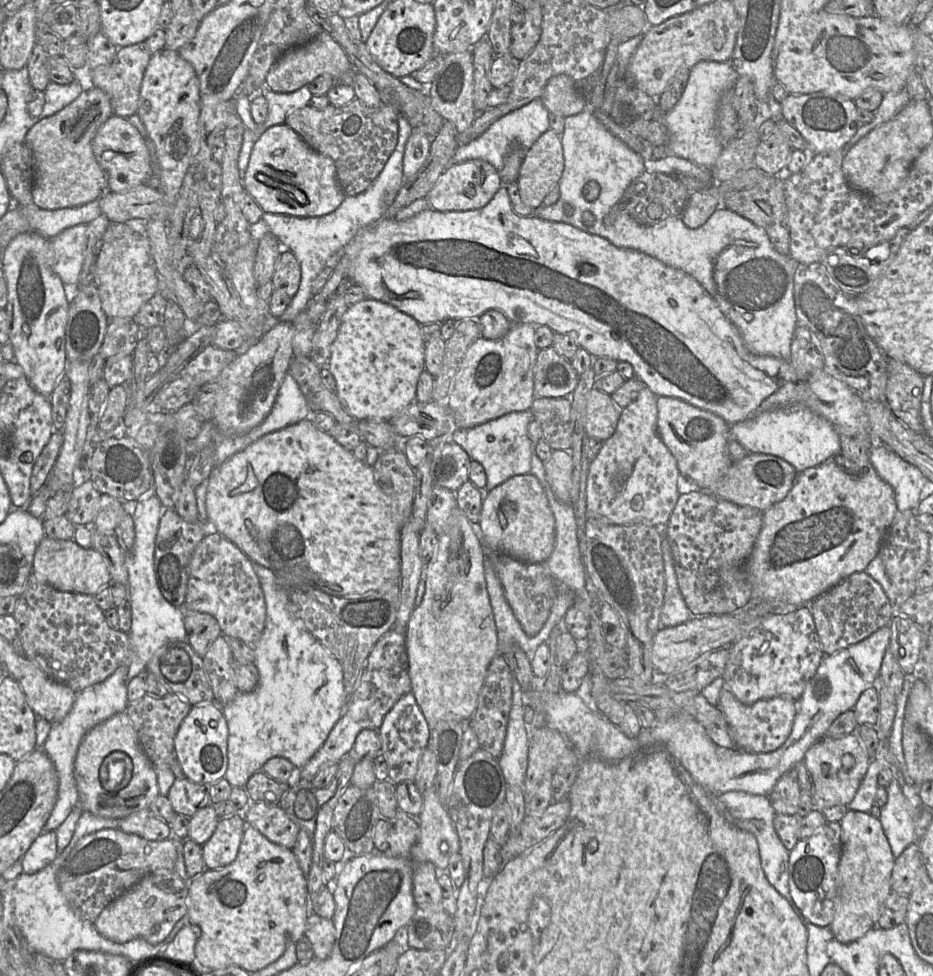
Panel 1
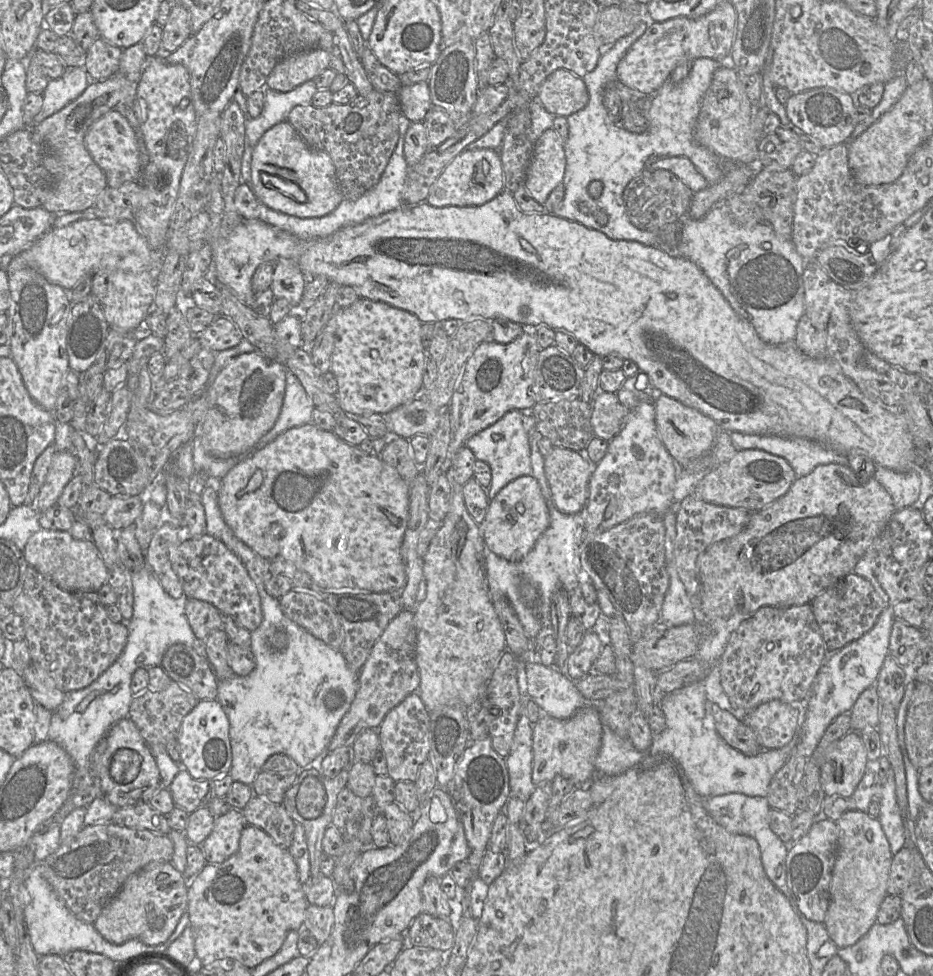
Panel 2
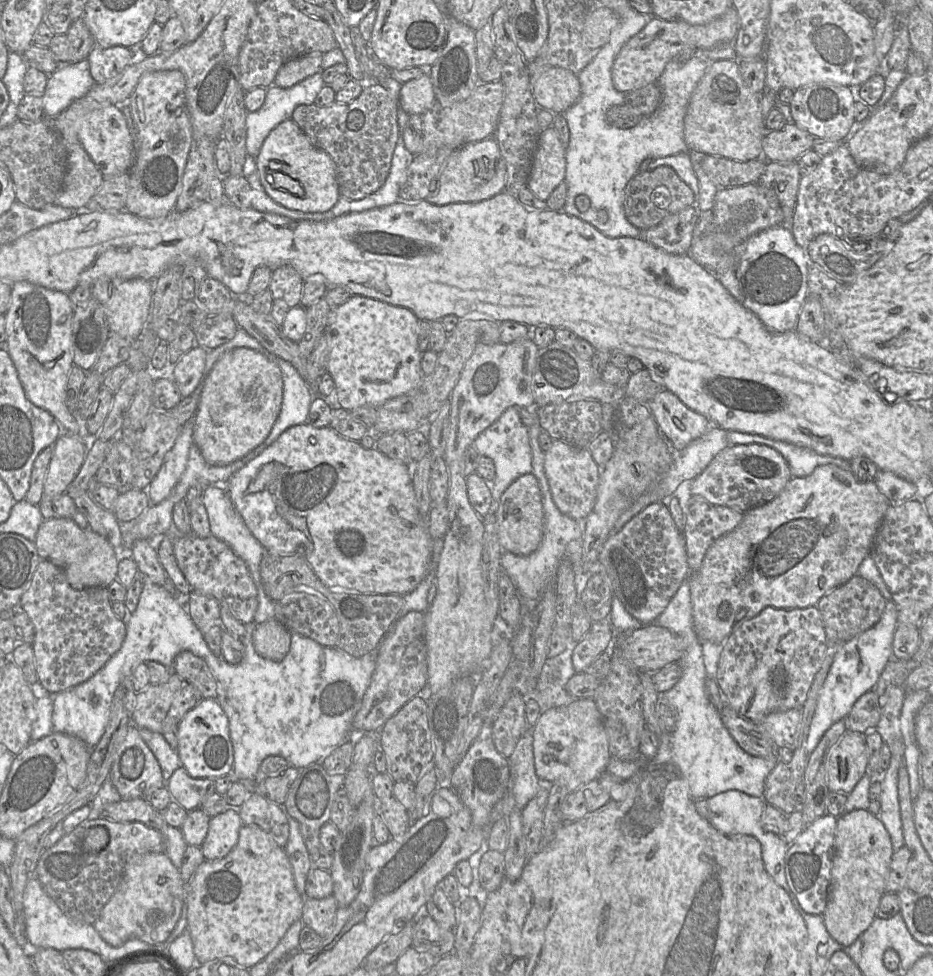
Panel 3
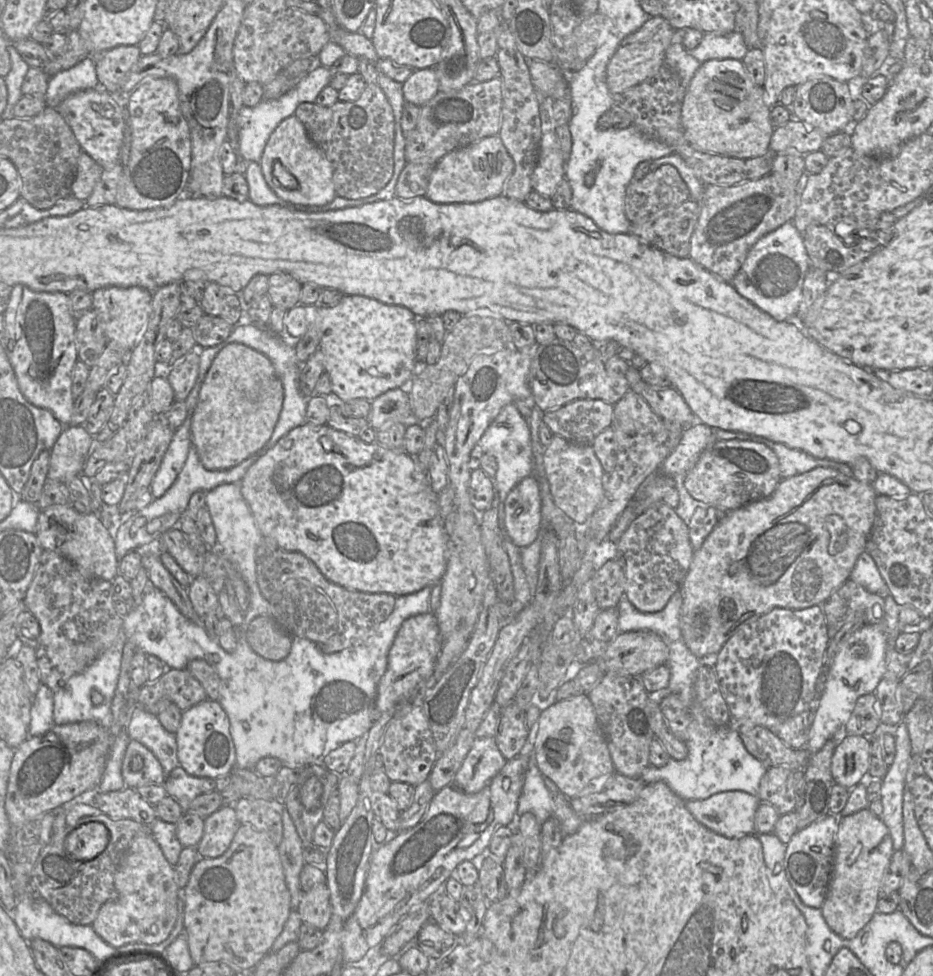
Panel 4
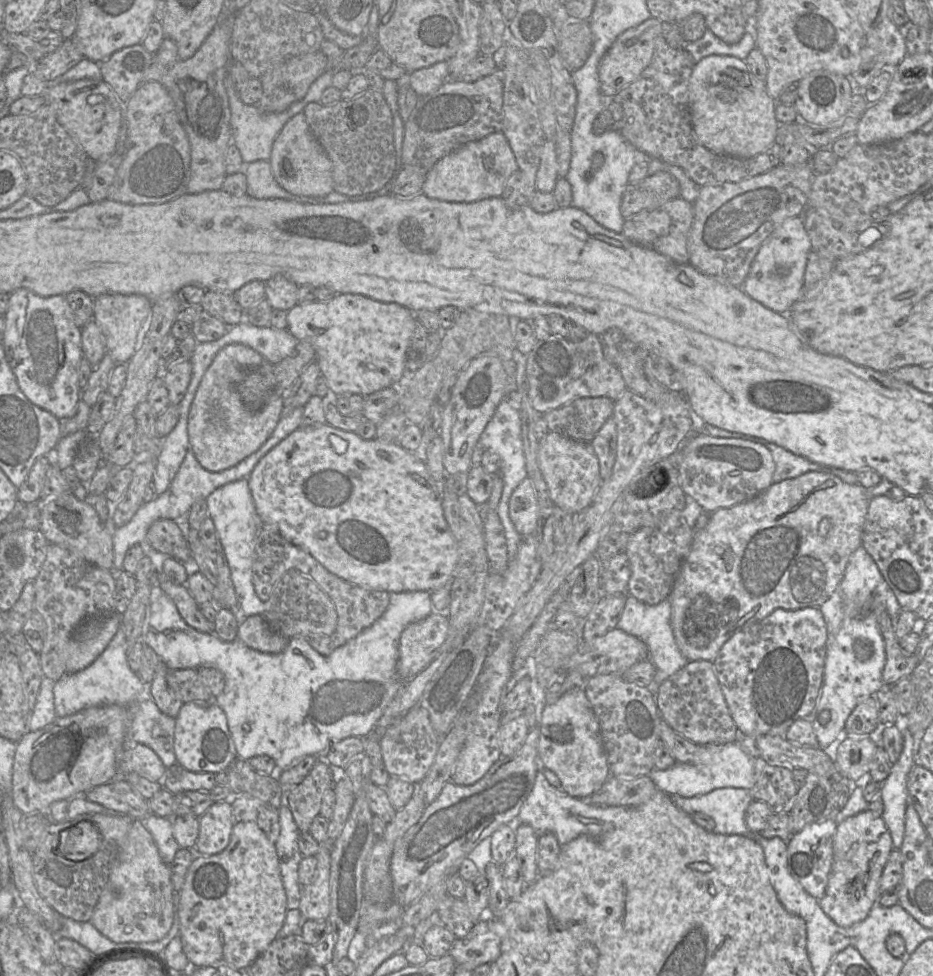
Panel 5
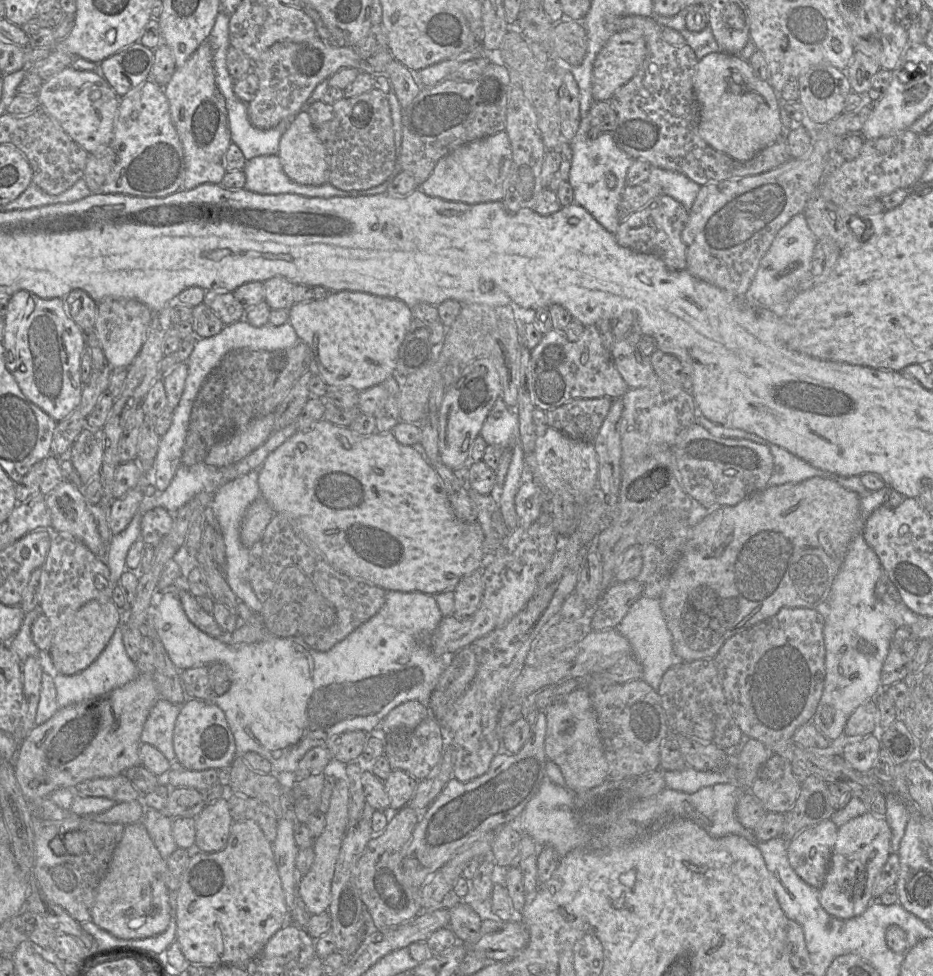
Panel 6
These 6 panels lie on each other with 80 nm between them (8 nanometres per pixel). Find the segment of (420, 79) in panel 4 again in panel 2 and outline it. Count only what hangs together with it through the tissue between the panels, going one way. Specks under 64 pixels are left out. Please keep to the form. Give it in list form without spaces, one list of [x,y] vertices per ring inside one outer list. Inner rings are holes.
[[[427,81],[403,84],[398,91],[398,98],[401,114],[411,122],[423,121],[432,107]]]

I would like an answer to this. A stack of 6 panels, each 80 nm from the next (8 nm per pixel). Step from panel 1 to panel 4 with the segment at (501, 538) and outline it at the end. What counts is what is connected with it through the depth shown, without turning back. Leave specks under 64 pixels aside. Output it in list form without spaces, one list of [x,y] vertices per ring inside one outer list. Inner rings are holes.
[[[534,475],[520,481],[504,502],[506,533],[519,548],[531,545],[541,533],[539,483]]]

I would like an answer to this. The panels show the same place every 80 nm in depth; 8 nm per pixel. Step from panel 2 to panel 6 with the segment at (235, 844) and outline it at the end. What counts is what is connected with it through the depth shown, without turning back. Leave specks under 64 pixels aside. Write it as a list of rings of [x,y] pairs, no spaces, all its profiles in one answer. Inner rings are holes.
[[[227,796],[207,803],[195,817],[195,850],[205,853],[222,850],[233,822]]]

